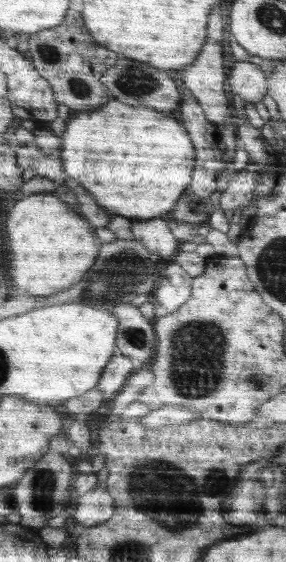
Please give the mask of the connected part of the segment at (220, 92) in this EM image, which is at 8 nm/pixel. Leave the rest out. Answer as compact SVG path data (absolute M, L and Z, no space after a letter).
M208 39L206 45L207 47L202 51L203 55L200 55L193 65L189 65L189 69L183 69L185 77L184 83L203 104L209 121L220 126L227 119L236 121L231 116L231 105L229 105L229 97L227 97L230 93L225 89L227 87L228 75L225 73L225 59L223 59L224 44L219 44L213 39Z

